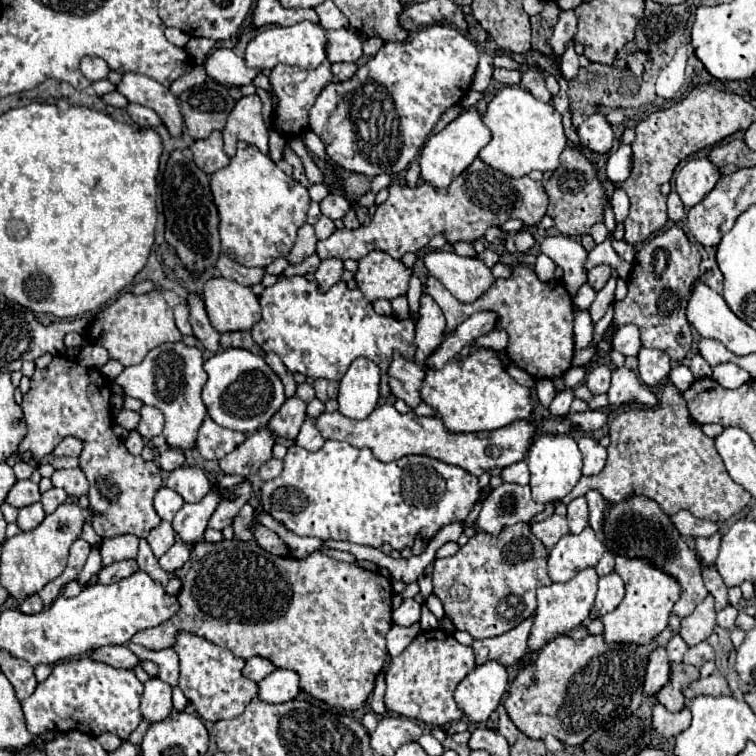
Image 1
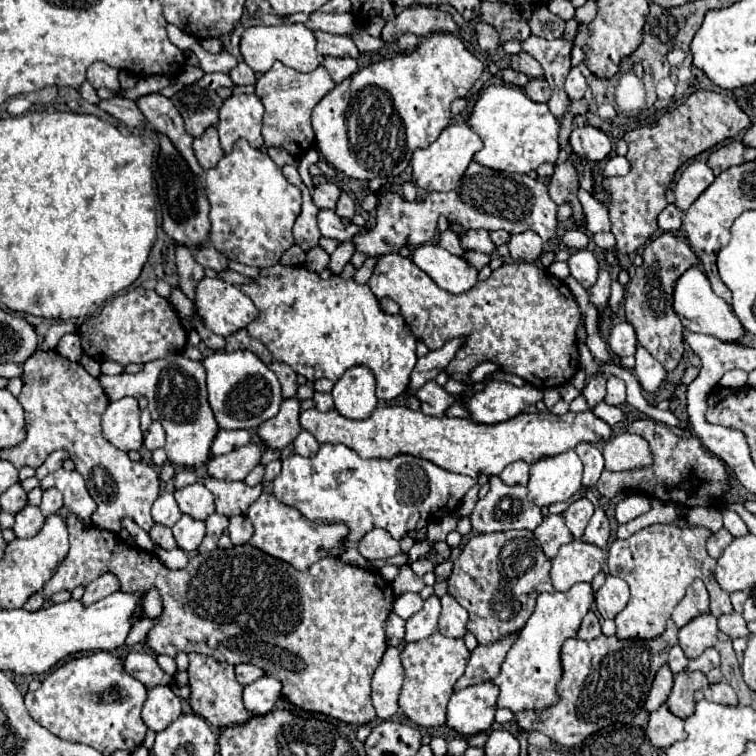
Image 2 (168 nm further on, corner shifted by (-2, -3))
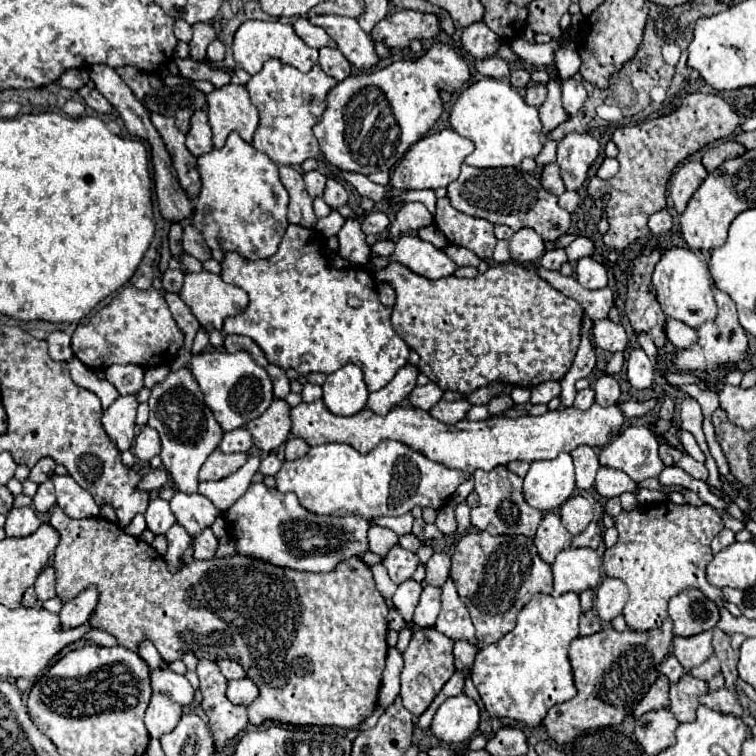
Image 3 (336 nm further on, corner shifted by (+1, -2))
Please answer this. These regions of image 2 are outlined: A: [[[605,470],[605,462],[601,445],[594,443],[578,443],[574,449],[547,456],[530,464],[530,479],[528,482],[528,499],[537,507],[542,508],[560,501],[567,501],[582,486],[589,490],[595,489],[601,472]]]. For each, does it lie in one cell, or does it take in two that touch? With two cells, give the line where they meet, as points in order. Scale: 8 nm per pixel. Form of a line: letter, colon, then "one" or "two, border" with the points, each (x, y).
A: two, border (574, 449), (583, 466), (581, 474), (582, 485)

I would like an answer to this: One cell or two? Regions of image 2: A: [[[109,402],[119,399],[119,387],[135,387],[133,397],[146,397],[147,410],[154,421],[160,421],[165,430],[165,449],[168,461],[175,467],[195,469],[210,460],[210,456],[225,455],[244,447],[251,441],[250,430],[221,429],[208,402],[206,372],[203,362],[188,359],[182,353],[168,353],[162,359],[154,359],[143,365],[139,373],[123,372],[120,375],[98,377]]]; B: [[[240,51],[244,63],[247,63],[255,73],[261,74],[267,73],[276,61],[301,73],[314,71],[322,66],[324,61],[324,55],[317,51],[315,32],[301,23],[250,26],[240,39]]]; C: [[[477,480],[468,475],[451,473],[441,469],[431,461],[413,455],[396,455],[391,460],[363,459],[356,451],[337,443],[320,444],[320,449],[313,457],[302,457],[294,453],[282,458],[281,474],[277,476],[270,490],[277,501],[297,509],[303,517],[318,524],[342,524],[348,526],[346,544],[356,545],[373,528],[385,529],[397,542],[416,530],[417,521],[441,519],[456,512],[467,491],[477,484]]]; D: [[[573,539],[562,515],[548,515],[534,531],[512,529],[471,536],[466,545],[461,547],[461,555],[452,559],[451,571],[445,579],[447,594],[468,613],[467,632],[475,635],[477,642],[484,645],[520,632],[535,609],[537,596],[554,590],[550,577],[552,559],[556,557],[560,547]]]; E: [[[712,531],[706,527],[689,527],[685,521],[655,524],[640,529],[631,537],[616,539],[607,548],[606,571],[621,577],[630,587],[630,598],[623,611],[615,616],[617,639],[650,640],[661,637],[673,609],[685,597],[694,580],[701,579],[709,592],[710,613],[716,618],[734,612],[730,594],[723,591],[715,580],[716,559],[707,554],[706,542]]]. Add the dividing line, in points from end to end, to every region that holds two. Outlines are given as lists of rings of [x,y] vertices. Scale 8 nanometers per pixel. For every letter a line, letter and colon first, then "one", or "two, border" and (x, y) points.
A: two, border (219, 427), (209, 448), (210, 455)
B: one
C: one
D: two, border (534, 531), (534, 536), (538, 540), (544, 554), (551, 559)
E: one

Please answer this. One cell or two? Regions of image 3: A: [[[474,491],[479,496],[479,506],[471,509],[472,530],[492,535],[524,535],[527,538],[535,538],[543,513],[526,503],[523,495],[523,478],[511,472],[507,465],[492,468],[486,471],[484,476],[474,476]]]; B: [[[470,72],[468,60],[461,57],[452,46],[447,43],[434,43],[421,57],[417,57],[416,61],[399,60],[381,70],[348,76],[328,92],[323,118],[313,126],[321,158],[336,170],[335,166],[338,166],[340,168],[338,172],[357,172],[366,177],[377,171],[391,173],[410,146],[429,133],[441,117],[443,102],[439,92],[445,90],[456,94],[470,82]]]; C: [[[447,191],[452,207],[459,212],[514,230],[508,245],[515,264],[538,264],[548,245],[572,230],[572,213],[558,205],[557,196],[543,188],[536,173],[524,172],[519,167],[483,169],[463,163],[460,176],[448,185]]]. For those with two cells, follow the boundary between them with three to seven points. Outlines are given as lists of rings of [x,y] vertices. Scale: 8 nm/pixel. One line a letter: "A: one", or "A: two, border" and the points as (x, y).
A: one
B: one
C: two, border (514, 231), (525, 226), (531, 227), (548, 244)

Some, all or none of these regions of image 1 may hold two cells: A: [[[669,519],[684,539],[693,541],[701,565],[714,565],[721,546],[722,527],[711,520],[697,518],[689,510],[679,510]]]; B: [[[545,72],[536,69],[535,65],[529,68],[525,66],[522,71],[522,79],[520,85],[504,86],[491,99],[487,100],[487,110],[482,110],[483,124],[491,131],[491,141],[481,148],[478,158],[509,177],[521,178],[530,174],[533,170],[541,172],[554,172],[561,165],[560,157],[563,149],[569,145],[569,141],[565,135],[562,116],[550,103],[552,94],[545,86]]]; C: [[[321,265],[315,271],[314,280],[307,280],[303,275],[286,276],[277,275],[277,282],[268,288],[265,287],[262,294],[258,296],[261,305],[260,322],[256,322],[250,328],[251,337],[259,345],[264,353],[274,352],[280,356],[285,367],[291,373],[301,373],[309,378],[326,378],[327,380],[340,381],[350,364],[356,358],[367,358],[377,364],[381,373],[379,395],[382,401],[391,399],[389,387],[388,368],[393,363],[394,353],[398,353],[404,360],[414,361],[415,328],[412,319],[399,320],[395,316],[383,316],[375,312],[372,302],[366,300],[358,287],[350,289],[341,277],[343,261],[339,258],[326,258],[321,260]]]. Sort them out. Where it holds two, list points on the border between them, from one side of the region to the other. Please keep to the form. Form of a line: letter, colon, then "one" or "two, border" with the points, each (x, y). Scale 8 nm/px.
A: two, border (721, 530), (708, 536), (696, 537), (692, 540)
B: two, border (519, 85), (530, 91), (538, 99), (549, 103)
C: two, border (315, 280), (322, 289), (327, 289), (336, 281), (340, 281)

